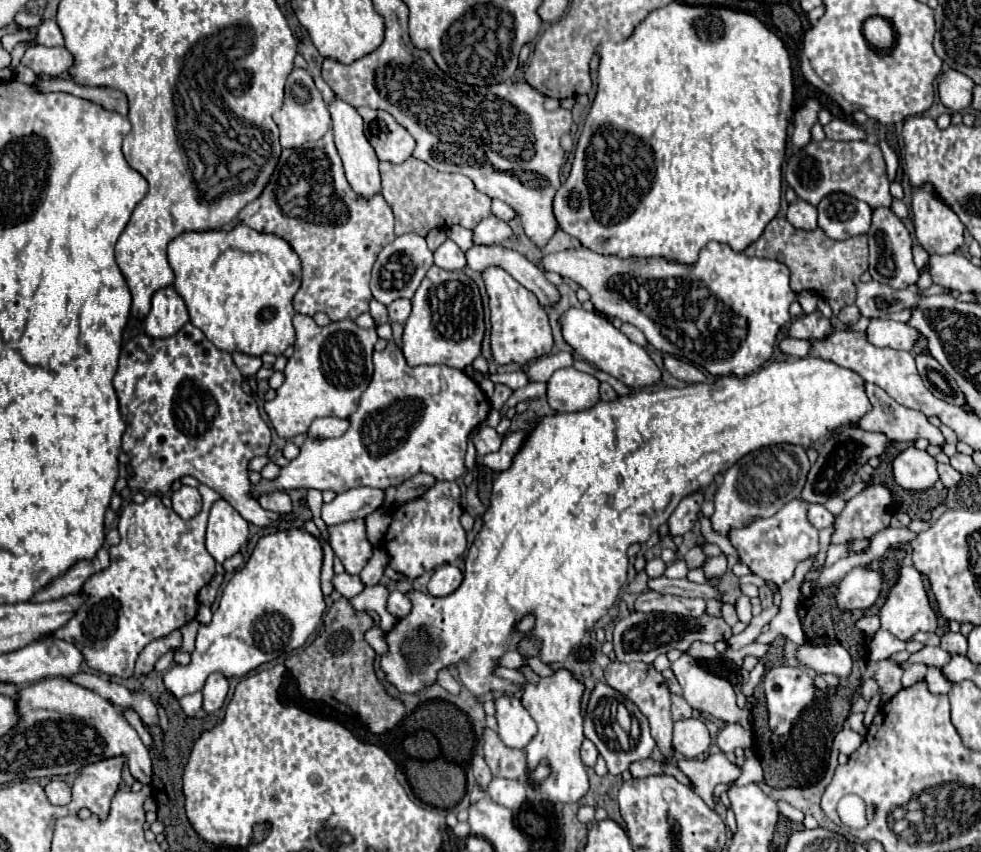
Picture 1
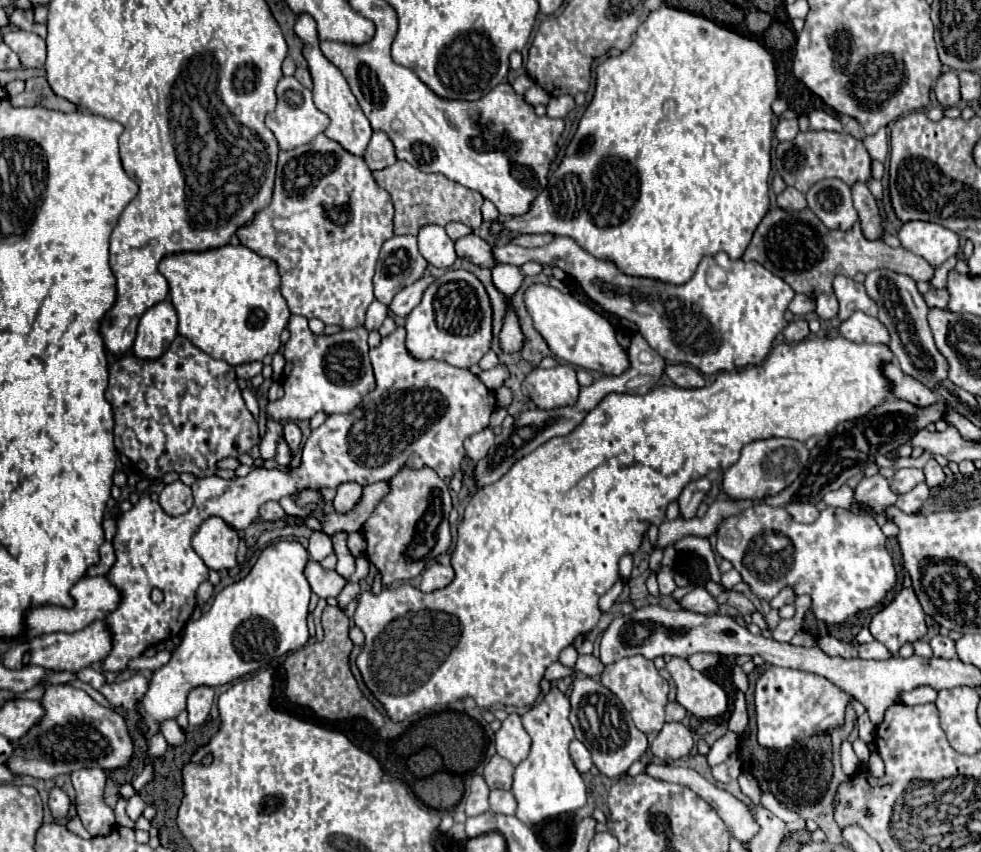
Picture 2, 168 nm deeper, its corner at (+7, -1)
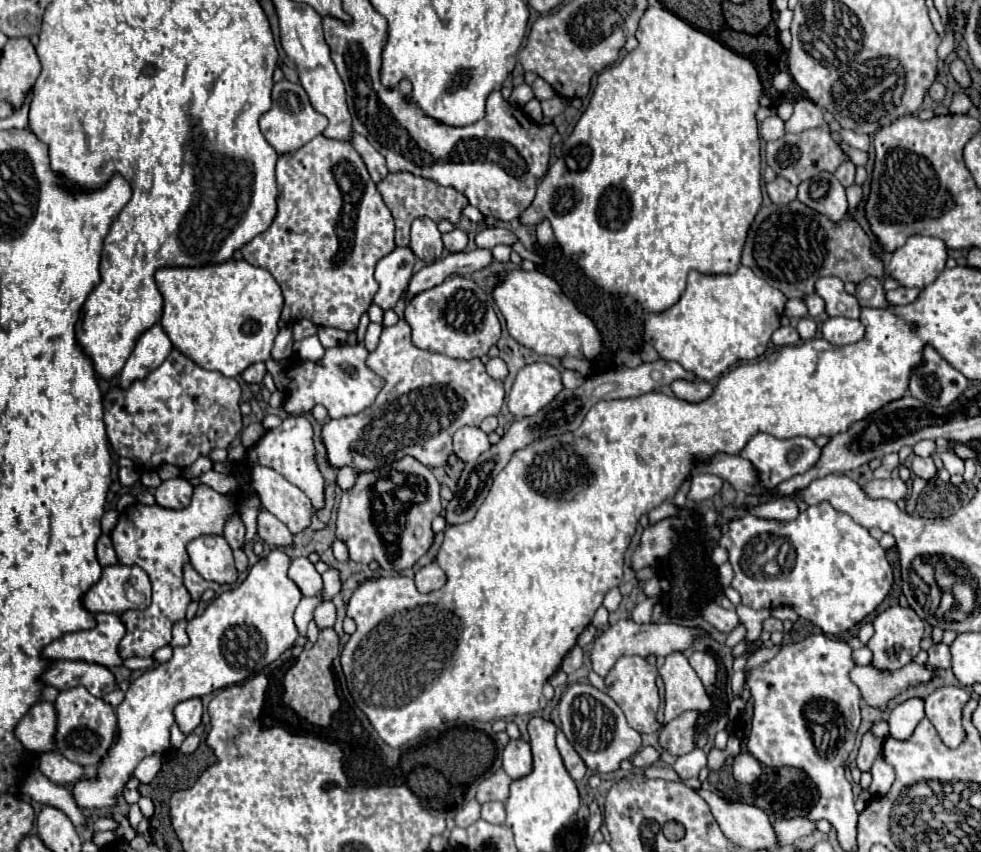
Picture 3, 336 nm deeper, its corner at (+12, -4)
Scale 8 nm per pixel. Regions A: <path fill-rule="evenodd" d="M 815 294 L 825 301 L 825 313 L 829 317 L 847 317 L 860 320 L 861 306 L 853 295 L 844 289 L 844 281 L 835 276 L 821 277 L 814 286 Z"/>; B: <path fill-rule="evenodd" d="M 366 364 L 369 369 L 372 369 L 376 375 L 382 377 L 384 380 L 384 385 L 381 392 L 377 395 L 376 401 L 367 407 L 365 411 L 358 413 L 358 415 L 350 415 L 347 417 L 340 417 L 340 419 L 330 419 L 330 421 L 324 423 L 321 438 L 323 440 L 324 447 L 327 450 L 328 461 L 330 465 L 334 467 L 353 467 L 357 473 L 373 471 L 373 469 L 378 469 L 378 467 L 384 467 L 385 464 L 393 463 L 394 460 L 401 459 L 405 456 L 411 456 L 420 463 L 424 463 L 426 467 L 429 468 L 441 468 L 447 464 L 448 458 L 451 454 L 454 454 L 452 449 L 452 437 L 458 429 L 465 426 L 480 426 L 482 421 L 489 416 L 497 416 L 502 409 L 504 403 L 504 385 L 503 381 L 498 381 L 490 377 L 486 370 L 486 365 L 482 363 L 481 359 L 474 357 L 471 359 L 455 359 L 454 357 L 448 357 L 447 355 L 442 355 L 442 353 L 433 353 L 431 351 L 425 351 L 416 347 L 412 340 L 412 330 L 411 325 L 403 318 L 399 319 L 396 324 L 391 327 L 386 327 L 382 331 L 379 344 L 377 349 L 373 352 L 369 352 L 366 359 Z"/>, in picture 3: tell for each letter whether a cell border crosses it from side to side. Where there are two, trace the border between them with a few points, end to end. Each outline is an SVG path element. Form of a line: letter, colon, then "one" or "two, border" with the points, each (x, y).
A: one
B: one

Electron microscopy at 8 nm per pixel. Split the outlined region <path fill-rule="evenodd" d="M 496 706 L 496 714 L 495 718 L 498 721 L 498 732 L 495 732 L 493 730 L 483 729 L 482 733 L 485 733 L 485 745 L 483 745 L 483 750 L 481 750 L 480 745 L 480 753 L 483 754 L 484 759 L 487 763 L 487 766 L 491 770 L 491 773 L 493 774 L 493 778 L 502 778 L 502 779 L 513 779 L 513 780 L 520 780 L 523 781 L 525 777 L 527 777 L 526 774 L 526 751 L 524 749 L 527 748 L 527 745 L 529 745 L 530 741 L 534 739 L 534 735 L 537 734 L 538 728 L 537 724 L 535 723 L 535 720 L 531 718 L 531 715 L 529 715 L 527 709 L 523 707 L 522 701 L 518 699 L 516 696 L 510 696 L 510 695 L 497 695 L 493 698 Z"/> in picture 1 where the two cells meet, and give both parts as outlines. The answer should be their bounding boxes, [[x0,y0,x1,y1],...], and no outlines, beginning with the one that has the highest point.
[[493,695,538,749],[480,729,526,781]]

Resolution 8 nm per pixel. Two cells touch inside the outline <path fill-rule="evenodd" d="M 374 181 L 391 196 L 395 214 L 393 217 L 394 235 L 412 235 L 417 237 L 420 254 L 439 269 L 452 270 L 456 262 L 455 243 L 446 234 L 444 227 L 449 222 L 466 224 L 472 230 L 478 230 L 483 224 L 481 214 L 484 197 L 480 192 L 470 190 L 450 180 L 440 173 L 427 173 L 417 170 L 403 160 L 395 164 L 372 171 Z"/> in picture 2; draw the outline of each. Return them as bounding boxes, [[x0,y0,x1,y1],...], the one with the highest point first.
[[372,160,484,237],[417,224,457,270]]

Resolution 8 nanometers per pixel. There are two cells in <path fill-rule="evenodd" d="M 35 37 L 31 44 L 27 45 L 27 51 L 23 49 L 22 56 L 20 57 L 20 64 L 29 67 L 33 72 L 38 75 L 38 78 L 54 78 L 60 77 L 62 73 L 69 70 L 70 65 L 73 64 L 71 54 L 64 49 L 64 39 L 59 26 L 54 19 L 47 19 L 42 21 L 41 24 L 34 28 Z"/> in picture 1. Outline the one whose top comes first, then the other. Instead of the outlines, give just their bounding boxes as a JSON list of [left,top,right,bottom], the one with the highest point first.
[[31,19,64,47],[20,45,73,78]]

